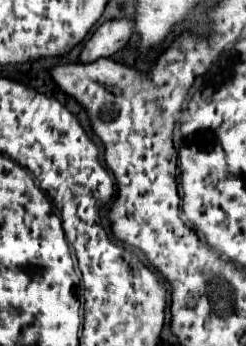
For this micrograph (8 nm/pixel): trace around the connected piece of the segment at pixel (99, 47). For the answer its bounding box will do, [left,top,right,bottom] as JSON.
[79,20,133,62]

